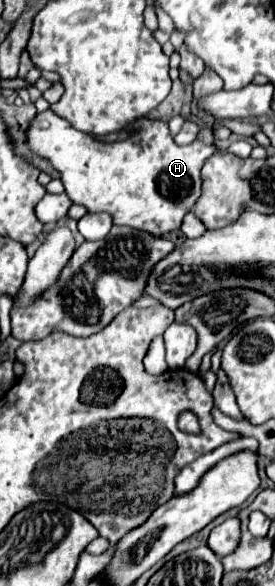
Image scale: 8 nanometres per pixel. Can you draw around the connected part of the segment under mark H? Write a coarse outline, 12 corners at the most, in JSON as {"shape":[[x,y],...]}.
{"shape":[[53,111],[27,147],[115,225],[165,235],[201,195],[213,147],[165,121],[101,143]]}

